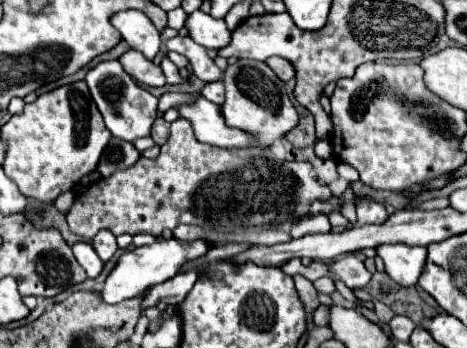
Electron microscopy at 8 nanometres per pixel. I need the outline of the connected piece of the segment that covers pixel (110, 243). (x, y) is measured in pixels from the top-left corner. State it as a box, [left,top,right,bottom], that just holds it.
[92,230,118,262]

